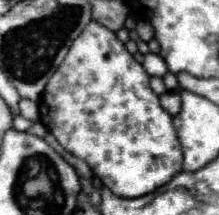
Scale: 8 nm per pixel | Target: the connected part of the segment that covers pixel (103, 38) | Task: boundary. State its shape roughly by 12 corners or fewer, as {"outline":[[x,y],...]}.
{"outline":[[92,20],[40,122],[120,198],[182,170],[172,116]]}

